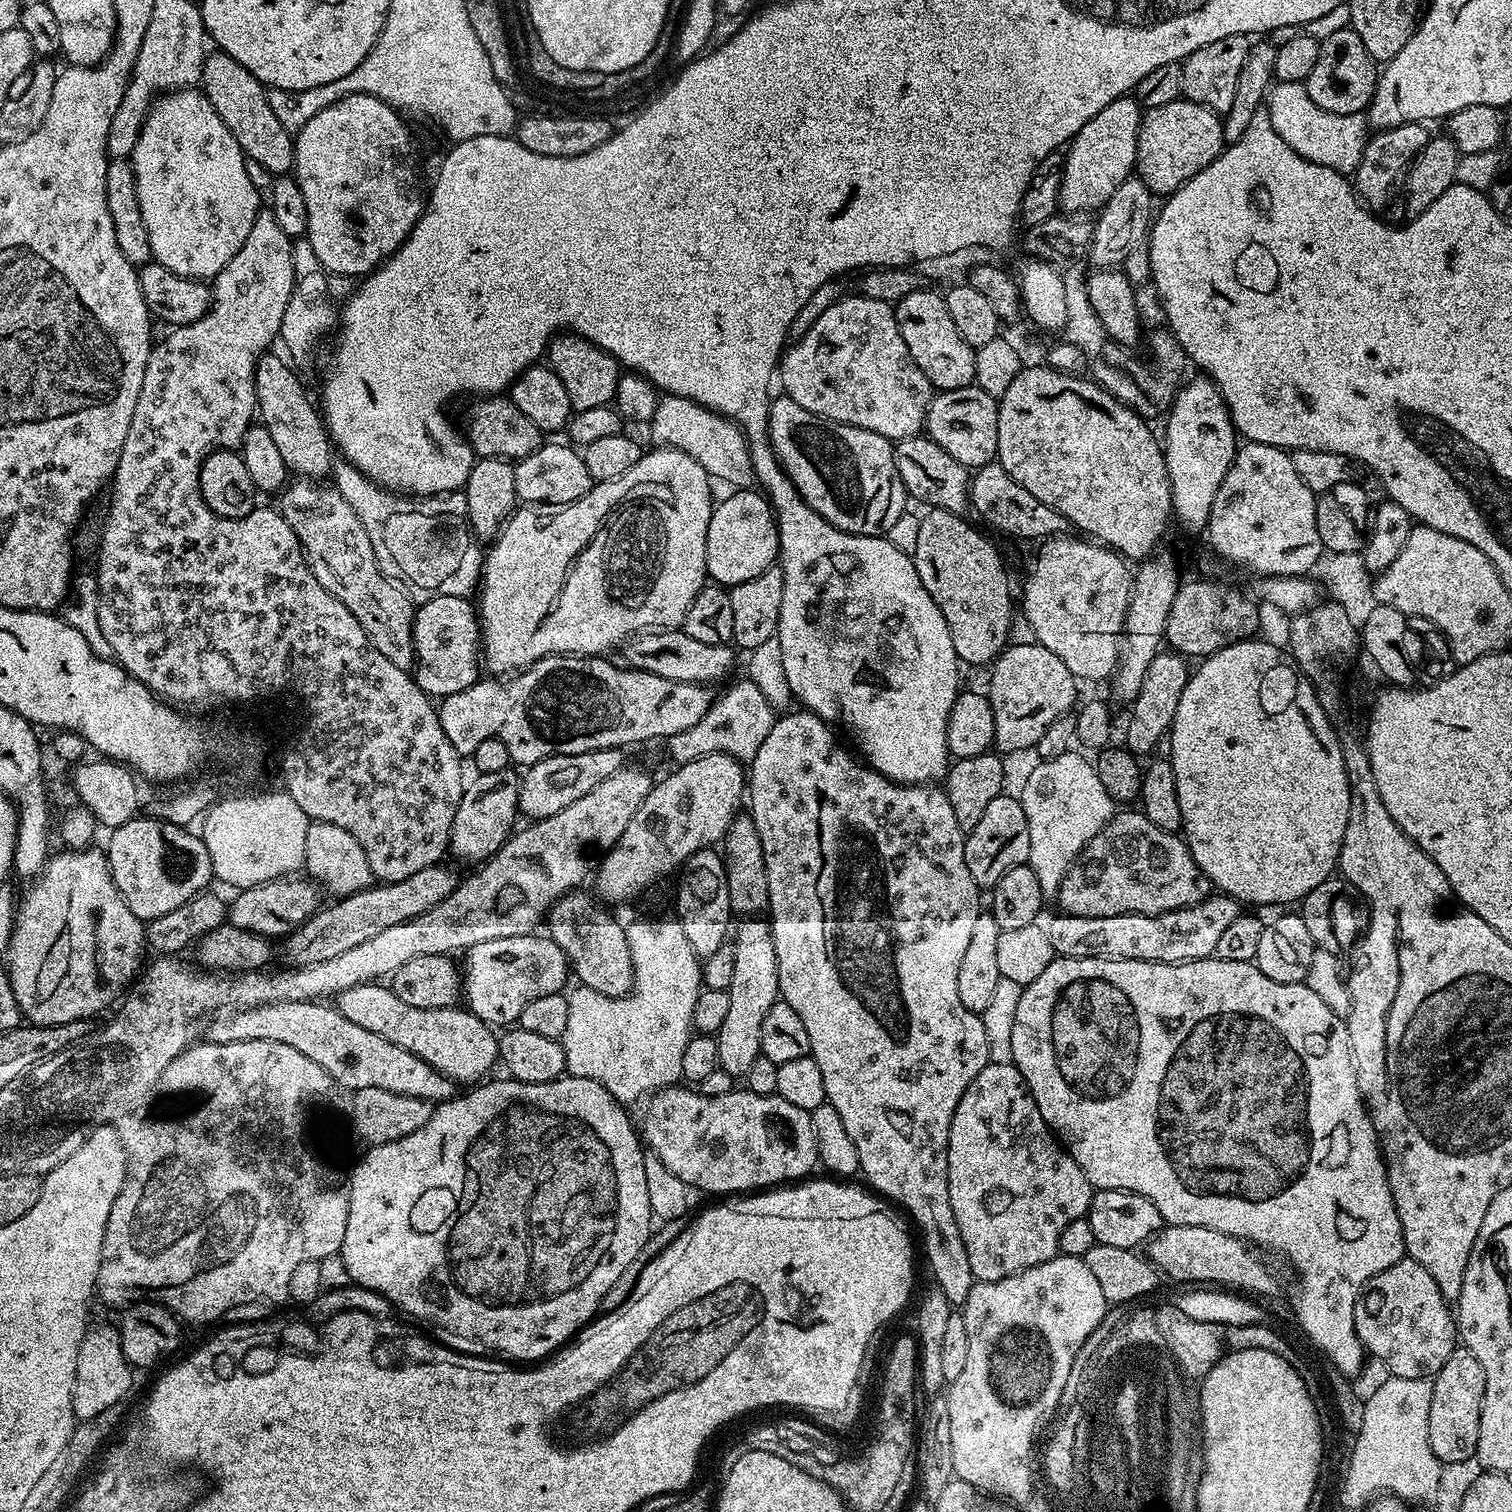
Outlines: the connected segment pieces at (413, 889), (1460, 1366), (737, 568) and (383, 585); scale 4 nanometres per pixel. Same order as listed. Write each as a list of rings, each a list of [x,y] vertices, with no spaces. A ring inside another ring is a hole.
[[[432,864],[426,870],[418,870],[418,874],[410,874],[410,878],[402,878],[402,882],[386,884],[377,883],[371,888],[363,888],[361,892],[355,892],[349,896],[341,896],[332,905],[321,907],[306,922],[302,922],[293,932],[283,937],[284,964],[289,968],[301,968],[302,966],[314,966],[314,962],[330,962],[330,958],[338,958],[338,954],[350,950],[354,946],[362,946],[366,938],[374,938],[374,934],[386,930],[386,926],[398,926],[398,922],[406,922],[418,914],[426,914],[442,902],[456,888],[458,876],[455,876],[450,869],[440,864]]]
[[[1458,1346],[1446,1358],[1446,1366],[1432,1380],[1430,1398],[1430,1450],[1441,1465],[1464,1464],[1476,1455],[1478,1446],[1478,1418],[1482,1414],[1482,1394],[1486,1390],[1486,1374],[1470,1350]]]
[[[732,490],[724,501],[717,503],[712,509],[710,526],[706,530],[706,566],[708,576],[717,585],[731,586],[738,582],[746,582],[749,578],[758,578],[762,570],[773,567],[780,555],[780,539],[776,529],[776,514],[768,497],[756,490]]]
[[[303,478],[293,479],[279,493],[279,514],[282,518],[286,518],[286,526],[294,530],[298,542],[304,547],[304,557],[308,560],[314,578],[318,578],[318,582],[322,582],[324,589],[334,598],[338,598],[338,602],[342,602],[342,606],[346,606],[346,610],[350,610],[354,618],[358,618],[362,630],[366,630],[378,654],[386,654],[386,658],[390,658],[394,666],[405,670],[411,669],[414,664],[412,655],[413,601],[407,591],[394,583],[378,566],[378,558],[374,558],[374,546],[370,546],[370,534],[366,534],[366,526],[362,526],[358,514],[350,510],[350,502],[342,498],[342,494],[335,486],[328,485],[327,488],[326,485],[327,483],[324,482]]]

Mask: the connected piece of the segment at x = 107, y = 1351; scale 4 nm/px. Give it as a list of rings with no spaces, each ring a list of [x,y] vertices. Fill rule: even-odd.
[[[100,1324],[89,1327],[88,1332],[82,1338],[82,1346],[78,1350],[78,1370],[74,1370],[74,1390],[72,1401],[74,1402],[74,1414],[77,1421],[89,1421],[103,1417],[103,1412],[108,1412],[128,1391],[132,1388],[132,1372],[122,1347],[122,1332],[119,1327],[111,1328],[108,1324]]]

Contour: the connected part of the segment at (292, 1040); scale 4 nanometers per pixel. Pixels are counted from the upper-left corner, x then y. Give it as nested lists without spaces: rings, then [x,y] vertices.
[[[315,1000],[270,1002],[269,1004],[259,1004],[253,1008],[238,1008],[227,1014],[216,1014],[207,1021],[206,1040],[210,1044],[283,1042],[285,1046],[290,1046],[292,1049],[306,1054],[306,1058],[310,1058],[310,1062],[318,1062],[318,1066],[322,1066],[322,1070],[326,1070],[326,1074],[333,1082],[339,1087],[341,1084],[342,1087],[348,1088],[347,1090],[377,1088],[433,1102],[451,1100],[454,1095],[454,1082],[451,1078],[434,1070],[434,1066],[422,1062],[422,1058],[410,1054],[410,1050],[402,1050],[402,1046],[394,1046],[394,1042],[386,1042],[386,1038],[378,1038],[378,1034],[370,1034],[370,1030],[365,1030],[363,1026],[357,1026],[355,1022],[350,1022],[350,1018],[343,1016],[335,1006],[328,1002]]]

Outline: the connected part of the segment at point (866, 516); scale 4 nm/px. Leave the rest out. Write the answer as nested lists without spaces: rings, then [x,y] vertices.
[[[777,396],[768,406],[768,439],[800,497],[838,530],[855,536],[888,533],[906,510],[902,478],[894,466],[893,441],[858,426],[810,414],[790,397]]]

